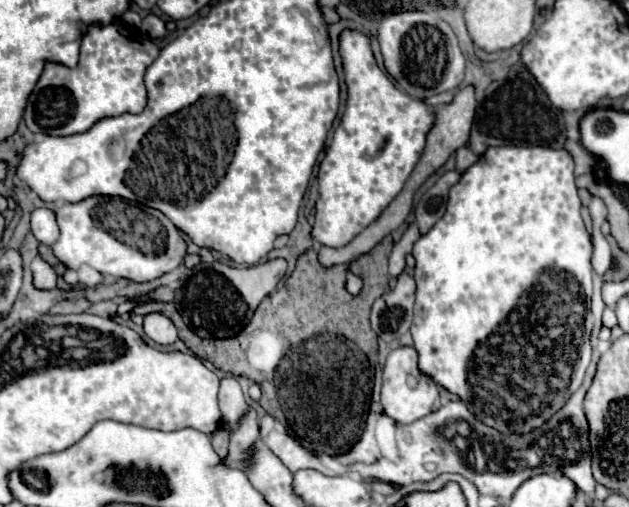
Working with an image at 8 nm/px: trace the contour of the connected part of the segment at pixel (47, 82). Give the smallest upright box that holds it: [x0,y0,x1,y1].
[24,23,158,135]

